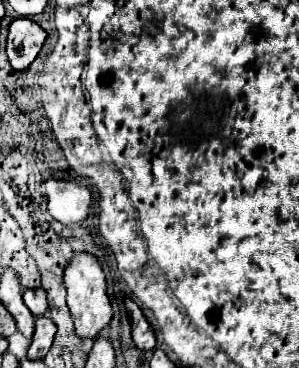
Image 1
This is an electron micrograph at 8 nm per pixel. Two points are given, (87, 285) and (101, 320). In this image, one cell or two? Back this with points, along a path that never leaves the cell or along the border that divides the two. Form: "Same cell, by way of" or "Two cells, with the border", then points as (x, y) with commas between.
Same cell, by way of (89, 298)

